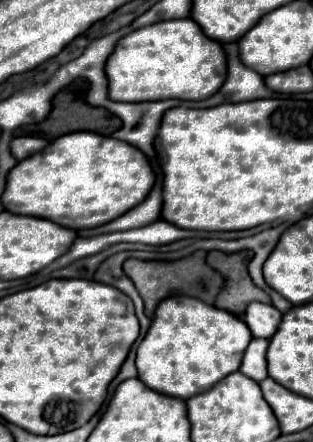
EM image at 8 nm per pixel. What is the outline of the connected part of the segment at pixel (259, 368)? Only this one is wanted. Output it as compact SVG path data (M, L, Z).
M253 338L245 350L243 362L241 362L241 372L255 382L261 382L267 378L267 346L269 342L265 338Z

